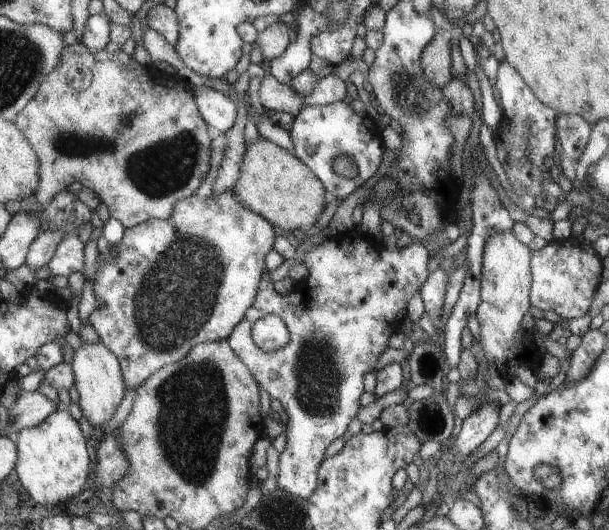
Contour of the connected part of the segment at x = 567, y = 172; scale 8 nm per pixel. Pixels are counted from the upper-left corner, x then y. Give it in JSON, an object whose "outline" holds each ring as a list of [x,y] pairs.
{"outline":[[[558,113],[555,118],[555,133],[562,148],[561,170],[570,182],[575,179],[574,169],[578,156],[583,154],[588,141],[591,124],[581,116]]]}

